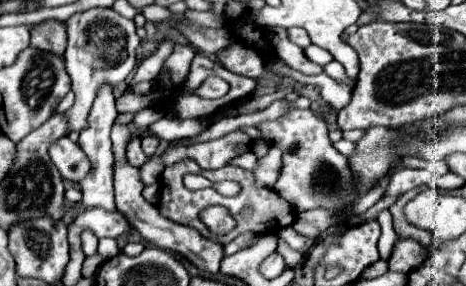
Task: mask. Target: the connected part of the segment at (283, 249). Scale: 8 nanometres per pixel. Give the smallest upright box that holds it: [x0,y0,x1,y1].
[278,239,302,267]

